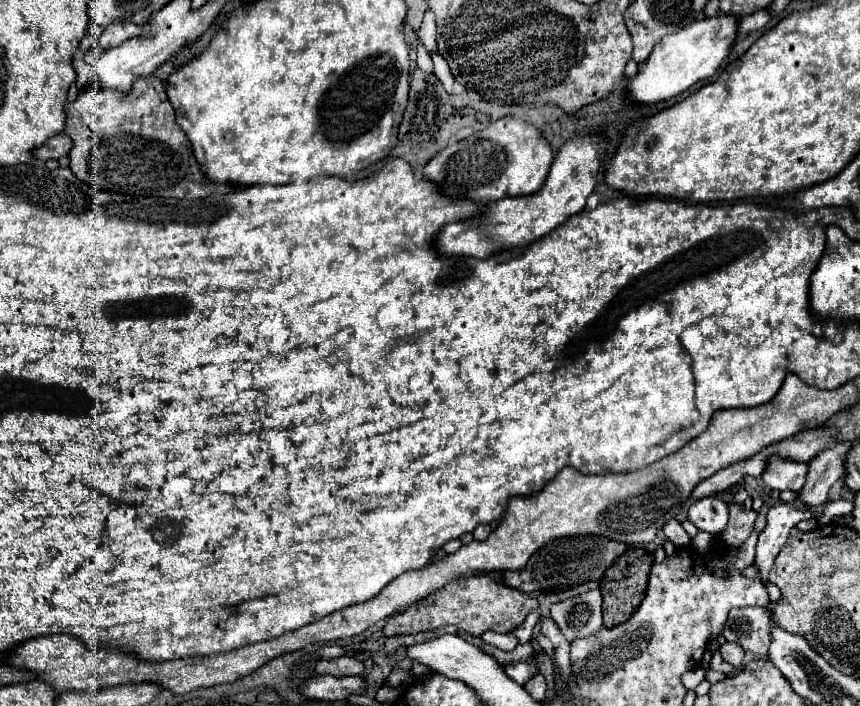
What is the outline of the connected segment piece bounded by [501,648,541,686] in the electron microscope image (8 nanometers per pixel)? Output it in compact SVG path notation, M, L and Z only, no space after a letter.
M535 648L529 658L519 660L519 662L501 664L501 668L503 668L503 672L505 672L511 680L515 680L515 682L519 682L519 684L525 686L527 680L531 680L531 678L535 678L535 676L539 674L539 652L541 652L541 650Z

